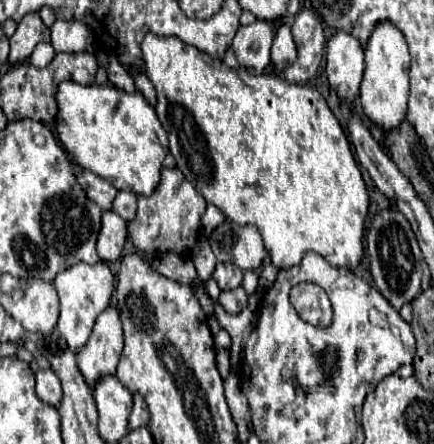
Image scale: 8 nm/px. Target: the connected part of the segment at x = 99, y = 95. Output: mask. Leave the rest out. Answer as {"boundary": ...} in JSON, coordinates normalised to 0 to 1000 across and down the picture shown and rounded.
{"boundary":[[[141,182],[127,209],[131,223],[131,313],[150,331],[150,340],[164,349],[164,358],[247,403],[265,426],[288,426],[306,430],[316,439],[348,439],[366,412],[366,390],[371,390],[371,367],[389,340],[385,327],[385,300],[371,286],[357,245],[334,227],[334,218],[316,209],[288,209],[260,191],[187,191],[173,182]]]}

